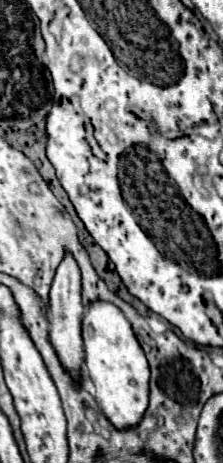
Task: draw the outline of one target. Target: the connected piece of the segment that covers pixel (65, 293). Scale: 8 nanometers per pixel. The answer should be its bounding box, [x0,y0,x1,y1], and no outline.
[50,252,84,378]

